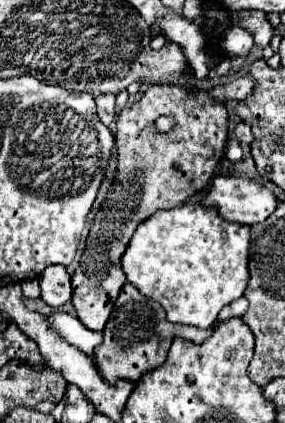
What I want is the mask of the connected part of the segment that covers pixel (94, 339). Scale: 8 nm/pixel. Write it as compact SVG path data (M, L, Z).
M56 311L46 315L46 321L50 323L50 327L54 327L54 331L58 331L58 335L62 335L66 343L74 345L86 355L94 355L94 351L102 345L102 333L82 327L82 323L74 315Z

